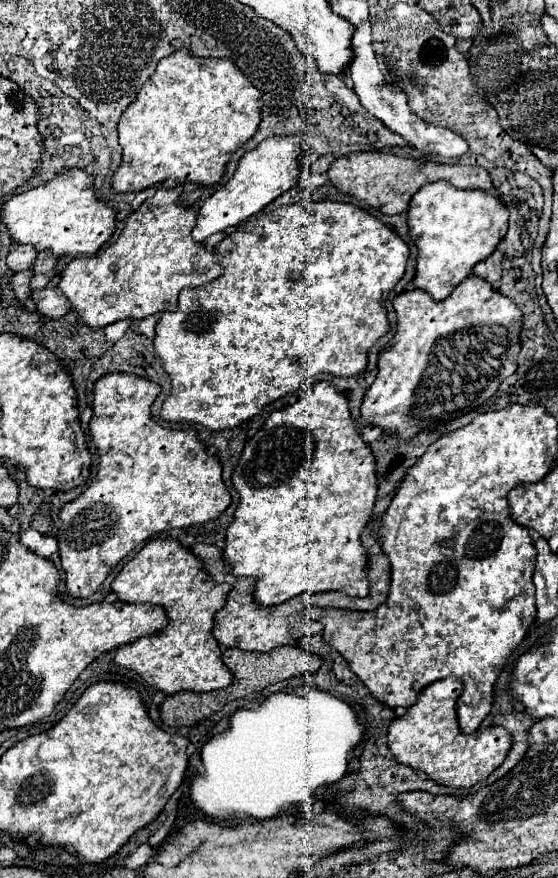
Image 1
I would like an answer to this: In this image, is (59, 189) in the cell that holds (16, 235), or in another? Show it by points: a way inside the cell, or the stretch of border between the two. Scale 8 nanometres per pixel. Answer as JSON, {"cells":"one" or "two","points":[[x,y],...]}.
{"cells":"one","points":[[56,189]]}

